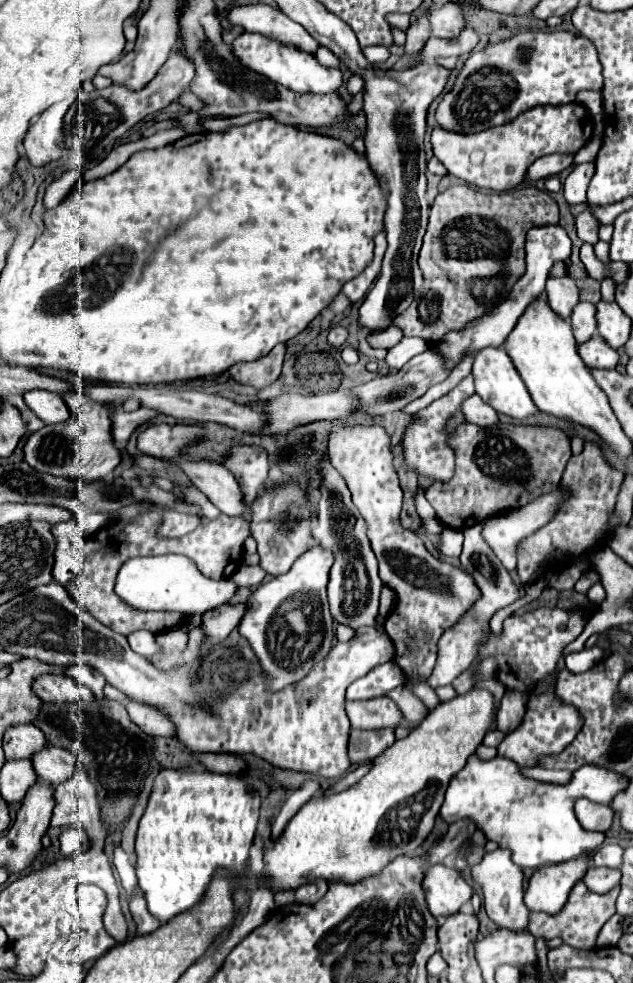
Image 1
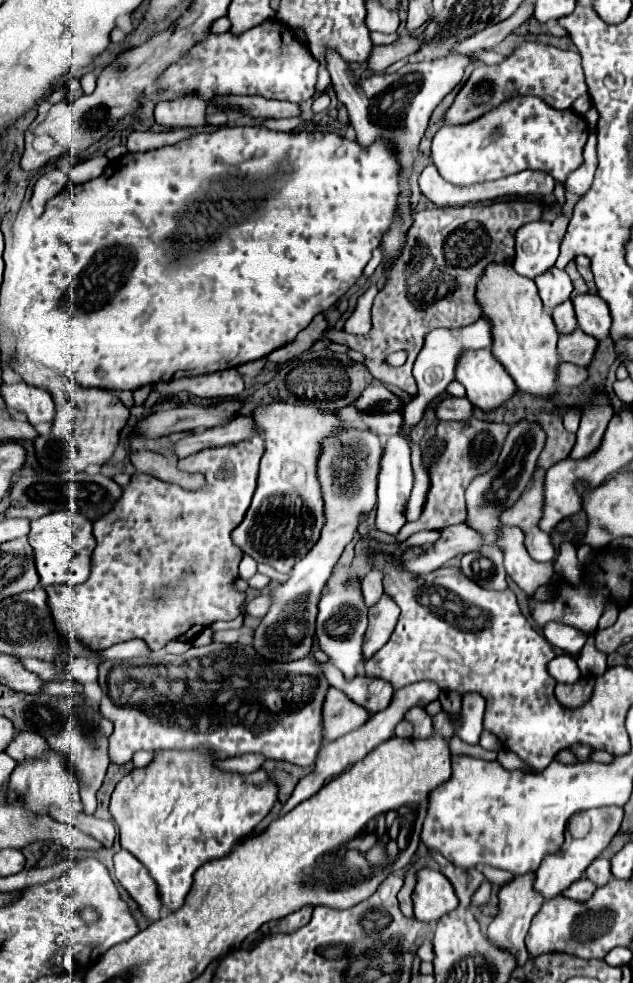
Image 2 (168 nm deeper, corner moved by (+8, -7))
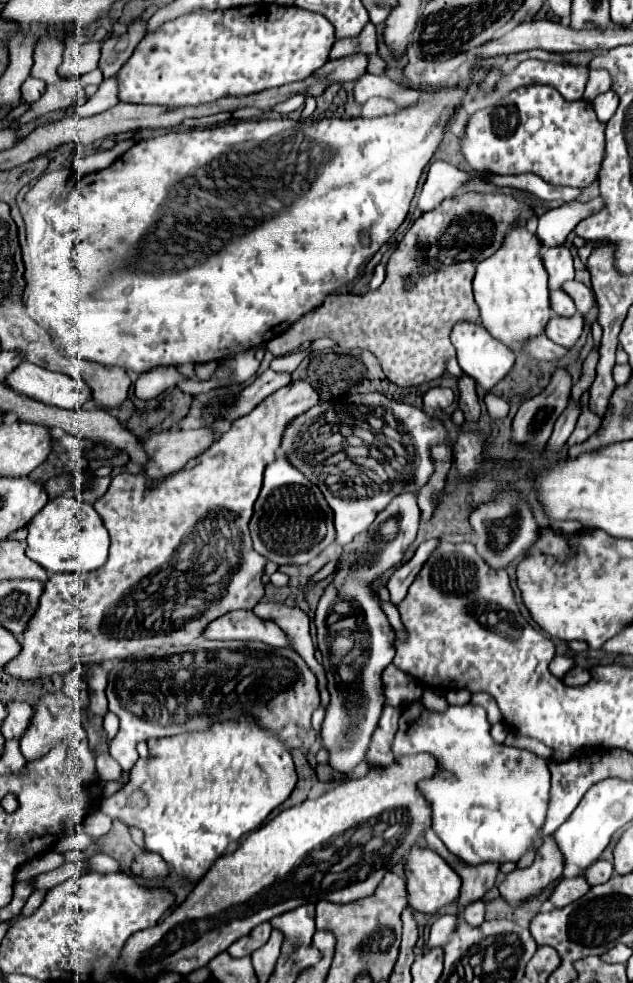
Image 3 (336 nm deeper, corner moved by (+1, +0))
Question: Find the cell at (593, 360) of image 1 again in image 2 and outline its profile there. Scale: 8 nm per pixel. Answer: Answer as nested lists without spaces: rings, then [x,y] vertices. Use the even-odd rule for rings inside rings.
[[[580,328],[572,332],[570,336],[560,336],[558,340],[558,354],[564,362],[576,364],[576,366],[590,366],[596,354],[598,342],[592,336],[586,336]]]

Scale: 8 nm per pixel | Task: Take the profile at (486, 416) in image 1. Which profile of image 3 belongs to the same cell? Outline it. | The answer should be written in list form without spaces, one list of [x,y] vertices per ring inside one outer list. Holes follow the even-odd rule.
[[[431,387],[423,395],[423,407],[425,409],[445,409],[455,401],[455,393],[447,387]]]

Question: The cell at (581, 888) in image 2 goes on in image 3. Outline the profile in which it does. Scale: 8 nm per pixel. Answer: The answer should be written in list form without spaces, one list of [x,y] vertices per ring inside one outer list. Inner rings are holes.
[[[585,877],[563,879],[563,881],[557,883],[557,887],[553,889],[549,901],[553,903],[553,907],[561,909],[561,907],[567,907],[569,903],[577,901],[579,897],[583,897],[587,891],[589,891],[589,883],[585,881]]]

